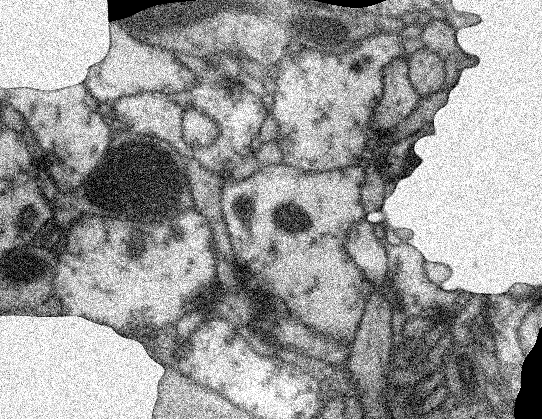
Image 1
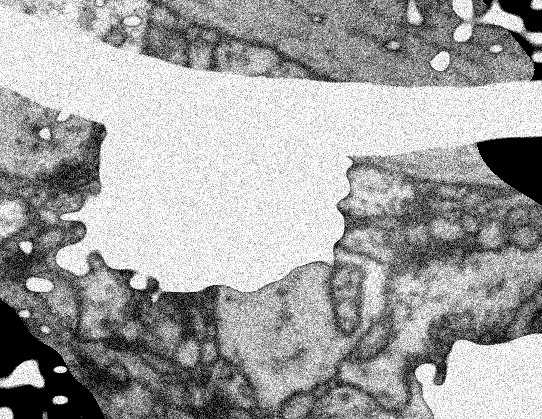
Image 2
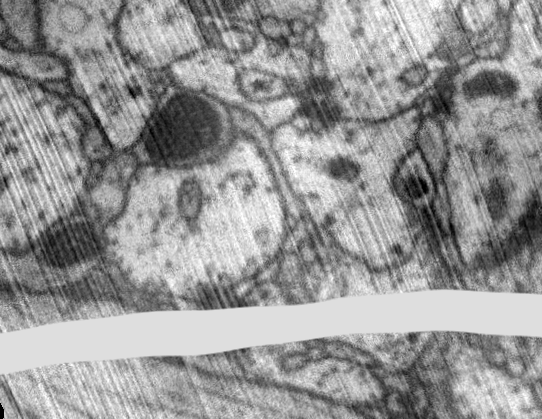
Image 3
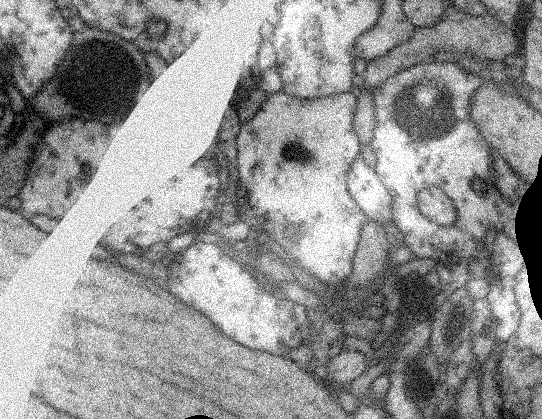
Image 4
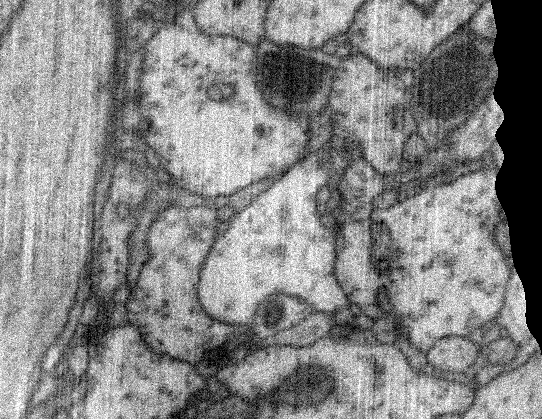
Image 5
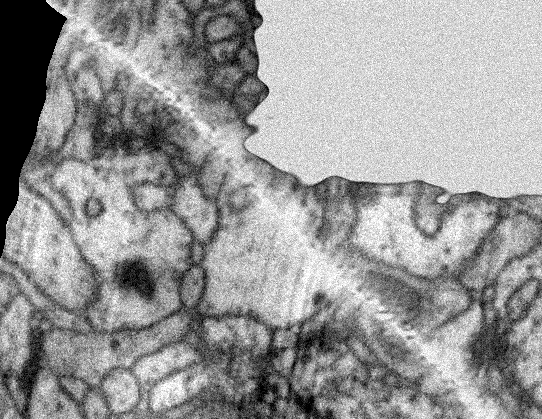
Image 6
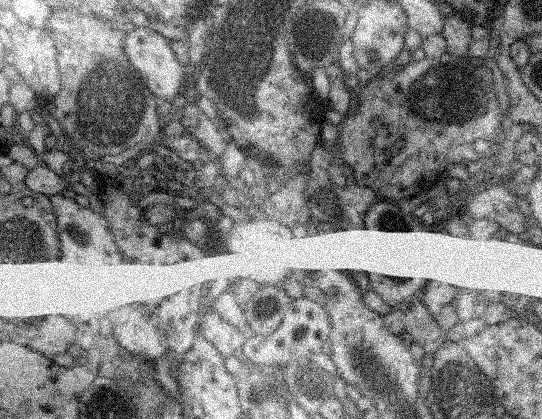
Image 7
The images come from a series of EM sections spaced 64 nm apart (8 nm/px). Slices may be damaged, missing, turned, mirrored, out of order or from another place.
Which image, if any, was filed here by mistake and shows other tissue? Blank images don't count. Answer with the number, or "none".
7

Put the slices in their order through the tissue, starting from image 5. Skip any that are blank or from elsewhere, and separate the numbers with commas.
5, 3, 1, 4, 6, 2

